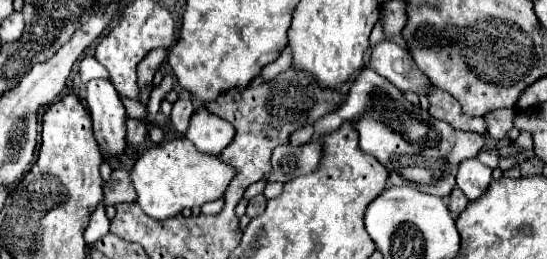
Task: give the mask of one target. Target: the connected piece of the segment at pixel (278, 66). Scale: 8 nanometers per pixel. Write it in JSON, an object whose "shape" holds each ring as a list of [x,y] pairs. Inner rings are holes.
{"shape":[[[287,46],[276,61],[270,63],[262,69],[260,76],[267,81],[275,79],[279,73],[282,73],[291,67],[292,59],[293,56],[291,48]]]}

